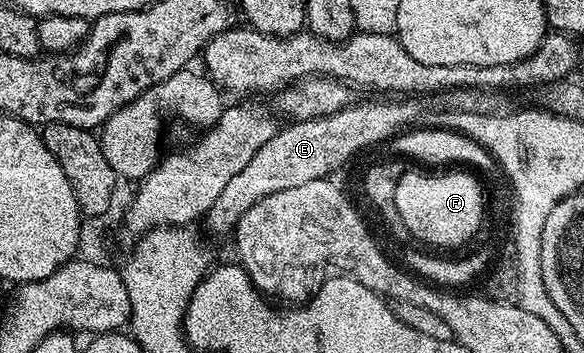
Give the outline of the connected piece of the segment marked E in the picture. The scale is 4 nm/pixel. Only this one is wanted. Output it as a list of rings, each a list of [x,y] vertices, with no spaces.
[[[408,98],[405,100],[392,100],[396,102],[366,102],[359,104],[354,102],[352,105],[347,106],[346,109],[340,109],[330,116],[318,117],[314,120],[292,122],[288,127],[281,127],[270,140],[266,142],[258,150],[257,155],[250,160],[250,163],[242,168],[222,188],[222,193],[214,200],[214,204],[210,206],[204,217],[204,224],[212,234],[226,237],[231,235],[236,229],[237,222],[242,218],[244,212],[258,200],[262,200],[269,194],[286,190],[287,188],[294,188],[311,182],[311,180],[328,178],[334,170],[344,165],[358,150],[362,150],[368,146],[372,146],[378,142],[393,139],[398,133],[401,133],[406,127],[413,125],[422,114],[424,104],[415,98]]]

